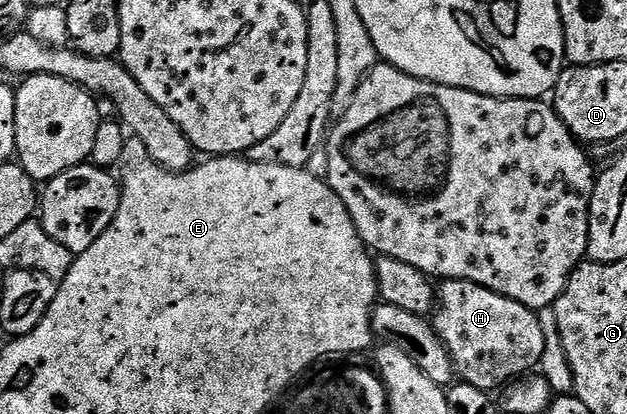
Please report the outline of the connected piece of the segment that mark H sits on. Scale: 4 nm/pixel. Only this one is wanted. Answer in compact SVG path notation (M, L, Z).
M449 278L437 286L433 325L445 344L456 375L462 381L488 392L536 369L547 350L547 334L536 311L484 286Z

